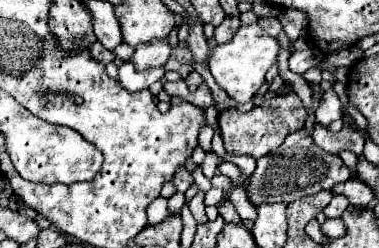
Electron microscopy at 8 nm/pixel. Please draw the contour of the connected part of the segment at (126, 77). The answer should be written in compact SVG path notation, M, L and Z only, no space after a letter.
M123 62L123 66L119 68L119 82L125 90L141 90L141 88L149 88L153 82L161 80L165 74L163 68L153 68L147 72L141 72L137 68L131 66L131 62Z

